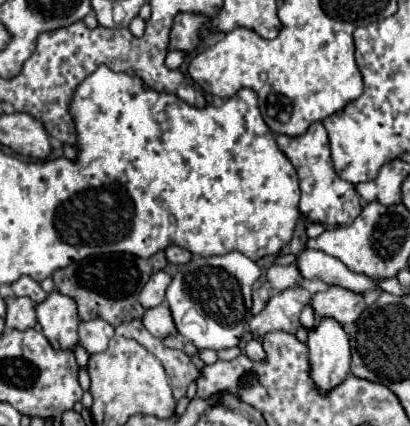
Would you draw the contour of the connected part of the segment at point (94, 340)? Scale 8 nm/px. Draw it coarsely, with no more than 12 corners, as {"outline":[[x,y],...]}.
{"outline":[[105,320],[79,324],[87,354],[103,352],[113,334]]}

